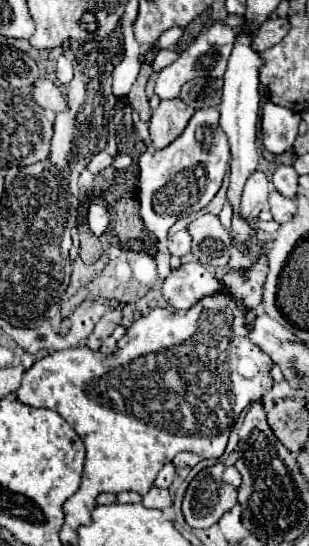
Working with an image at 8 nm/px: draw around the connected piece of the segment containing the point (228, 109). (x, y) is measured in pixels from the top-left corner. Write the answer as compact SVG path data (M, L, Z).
M246 34L236 36L234 50L228 60L228 70L224 74L224 90L222 90L222 102L220 102L220 126L226 132L232 148L232 162L230 162L230 188L228 188L228 200L234 208L234 220L232 220L232 232L234 242L244 242L252 238L252 222L238 218L238 202L242 188L248 180L248 176L258 166L258 152L256 152L256 124L258 124L258 68L262 66L262 58L250 48L250 38Z

